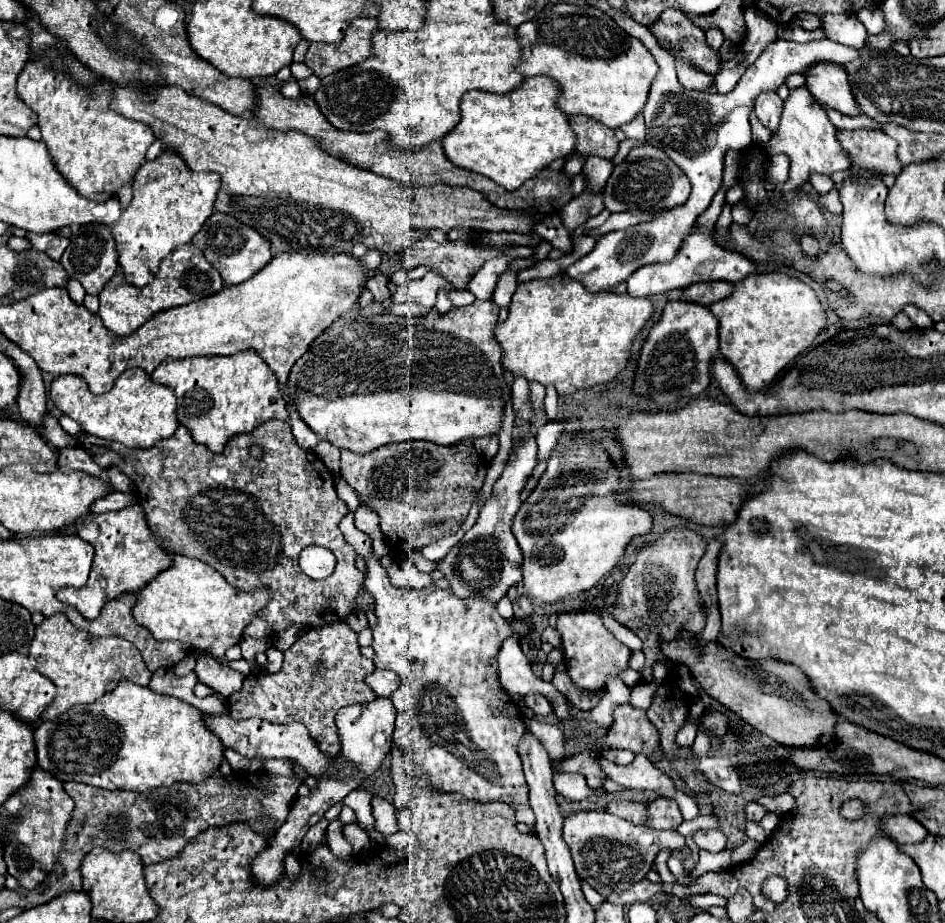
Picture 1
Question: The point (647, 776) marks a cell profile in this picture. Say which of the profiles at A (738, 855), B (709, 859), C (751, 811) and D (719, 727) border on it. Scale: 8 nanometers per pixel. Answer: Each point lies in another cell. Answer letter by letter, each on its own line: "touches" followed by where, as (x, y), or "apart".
A: apart
B: apart
C: apart
D: apart

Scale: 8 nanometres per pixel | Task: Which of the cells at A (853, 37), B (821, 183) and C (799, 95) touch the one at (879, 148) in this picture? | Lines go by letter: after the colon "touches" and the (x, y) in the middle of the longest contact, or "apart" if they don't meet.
A: apart
B: apart
C: touches (844, 149)

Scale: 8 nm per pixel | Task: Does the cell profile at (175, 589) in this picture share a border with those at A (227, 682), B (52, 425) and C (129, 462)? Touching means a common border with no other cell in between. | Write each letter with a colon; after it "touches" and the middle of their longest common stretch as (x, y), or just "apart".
A: touches (214, 656)
B: apart
C: touches (232, 585)

